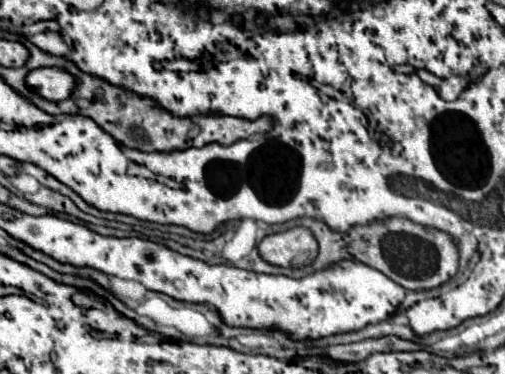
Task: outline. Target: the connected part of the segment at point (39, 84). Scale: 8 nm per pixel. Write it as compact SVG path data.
M35 69L27 75L27 85L33 87L41 97L49 101L63 101L71 97L71 89L75 89L75 75L65 69Z

